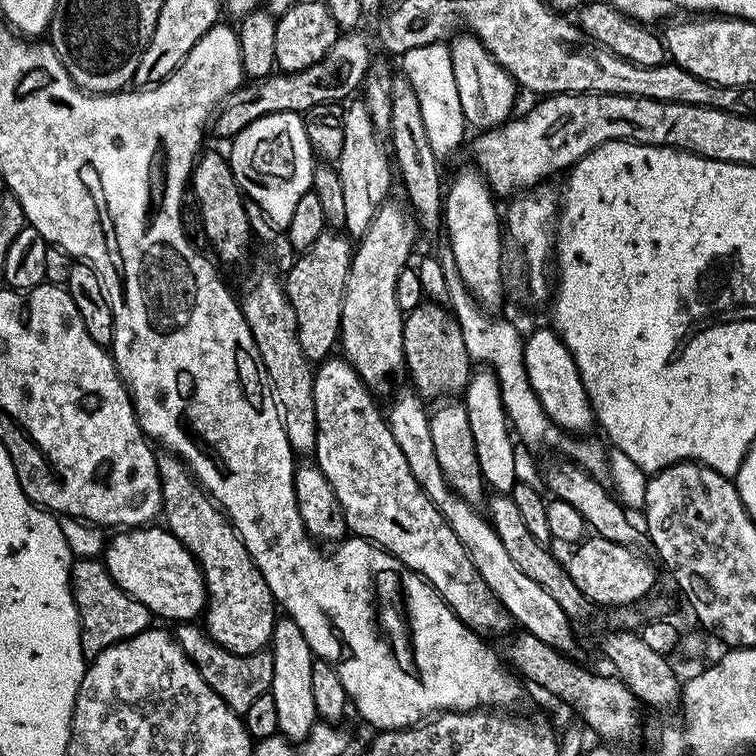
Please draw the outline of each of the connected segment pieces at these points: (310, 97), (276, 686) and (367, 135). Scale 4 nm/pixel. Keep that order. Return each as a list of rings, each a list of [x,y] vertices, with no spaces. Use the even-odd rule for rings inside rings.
[[[348,30],[337,35],[334,46],[328,48],[324,59],[306,70],[273,74],[267,78],[257,79],[255,82],[245,83],[243,87],[232,93],[224,106],[228,108],[219,109],[215,117],[217,134],[225,138],[236,136],[250,122],[271,112],[308,114],[315,104],[328,104],[331,100],[347,101],[349,99],[347,96],[363,82],[364,75],[368,72],[368,36],[360,31]]]
[[[287,618],[277,619],[272,631],[270,651],[274,662],[274,678],[270,691],[274,698],[274,707],[278,710],[279,735],[299,742],[308,737],[312,727],[317,724],[318,717],[310,683],[314,657],[302,630],[298,630],[298,622]]]
[[[351,104],[347,105],[349,108],[345,110],[344,120],[342,119],[344,137],[340,143],[338,171],[342,182],[342,194],[346,197],[347,231],[362,234],[376,217],[378,205],[389,199],[388,187],[391,186],[392,180],[394,184],[394,172],[390,167],[390,156],[386,151],[385,141],[383,144],[376,133],[371,110],[364,104]]]

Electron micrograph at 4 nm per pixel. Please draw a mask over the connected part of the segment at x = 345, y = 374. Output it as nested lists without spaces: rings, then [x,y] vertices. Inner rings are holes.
[[[336,359],[323,361],[314,372],[314,410],[318,414],[314,460],[322,474],[330,478],[330,486],[334,486],[338,502],[342,502],[349,533],[372,541],[410,570],[420,573],[473,632],[511,633],[512,616],[486,586],[466,546],[458,542],[458,534],[450,530],[438,506],[418,486],[418,478],[410,474],[406,454],[394,442],[385,413],[376,405],[369,386],[346,359]]]

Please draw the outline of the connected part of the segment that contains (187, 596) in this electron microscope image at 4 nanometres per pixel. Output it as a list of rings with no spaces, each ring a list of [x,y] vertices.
[[[141,526],[120,530],[107,541],[102,559],[110,578],[126,594],[130,594],[142,606],[146,606],[153,617],[175,622],[192,622],[203,613],[208,599],[204,586],[204,573],[201,572],[196,557],[174,538],[167,527]]]

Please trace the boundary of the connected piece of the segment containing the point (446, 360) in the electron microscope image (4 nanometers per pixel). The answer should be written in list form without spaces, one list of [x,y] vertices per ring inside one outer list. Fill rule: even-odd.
[[[425,300],[407,313],[403,322],[403,356],[410,372],[413,389],[421,399],[430,400],[446,394],[459,395],[467,388],[472,361],[466,350],[460,326],[452,312],[436,301]]]

